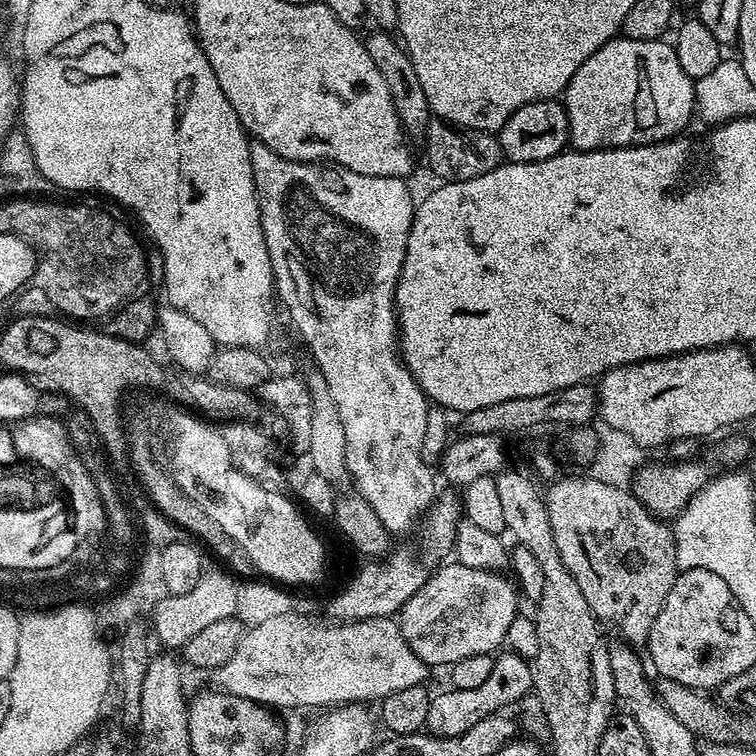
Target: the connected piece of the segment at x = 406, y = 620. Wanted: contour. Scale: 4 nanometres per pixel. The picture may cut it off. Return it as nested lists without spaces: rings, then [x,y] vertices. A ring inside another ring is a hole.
[[[448,563],[435,569],[398,613],[400,633],[429,668],[446,668],[474,655],[495,653],[502,646],[520,603],[517,587],[507,575]]]

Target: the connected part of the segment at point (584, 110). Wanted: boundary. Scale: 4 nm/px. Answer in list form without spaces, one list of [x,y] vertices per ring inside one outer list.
[[[621,35],[606,41],[578,70],[564,88],[562,103],[568,115],[568,143],[575,151],[593,152],[603,148],[629,148],[635,144],[657,144],[683,133],[696,108],[693,81],[682,70],[678,54],[667,39],[632,40]]]

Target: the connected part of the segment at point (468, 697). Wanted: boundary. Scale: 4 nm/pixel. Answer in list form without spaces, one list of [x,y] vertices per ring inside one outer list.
[[[501,651],[494,659],[487,675],[486,682],[474,689],[458,689],[453,687],[450,692],[444,692],[441,696],[433,695],[429,702],[429,721],[448,720],[446,735],[450,738],[458,738],[458,734],[466,734],[474,722],[486,718],[492,712],[504,712],[508,710],[515,700],[520,700],[524,695],[533,691],[532,669],[533,665],[523,660],[516,652]]]

